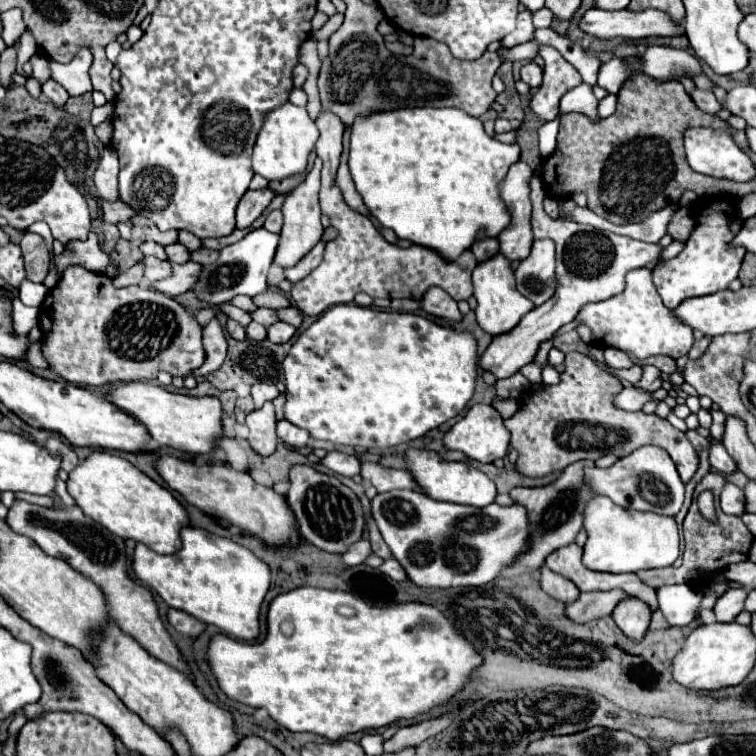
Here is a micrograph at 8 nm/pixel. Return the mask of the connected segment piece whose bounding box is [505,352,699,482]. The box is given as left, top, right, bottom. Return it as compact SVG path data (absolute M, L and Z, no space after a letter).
M567 352L561 382L557 386L543 386L543 390L527 390L517 412L505 420L505 426L511 432L511 448L519 452L515 462L517 472L531 478L547 476L549 472L565 470L577 460L597 460L605 454L623 458L641 446L655 444L669 452L681 480L687 482L695 474L699 458L685 434L657 414L619 410L613 404L613 398L621 390L621 380L597 366L591 356Z

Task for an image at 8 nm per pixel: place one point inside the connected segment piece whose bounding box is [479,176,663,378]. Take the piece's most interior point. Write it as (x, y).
(591, 264)

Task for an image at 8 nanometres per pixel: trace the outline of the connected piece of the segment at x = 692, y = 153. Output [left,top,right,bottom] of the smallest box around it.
[685,128,755,182]

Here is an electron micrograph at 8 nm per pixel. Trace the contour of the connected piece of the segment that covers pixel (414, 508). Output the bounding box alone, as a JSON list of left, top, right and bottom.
[371,490,527,588]

